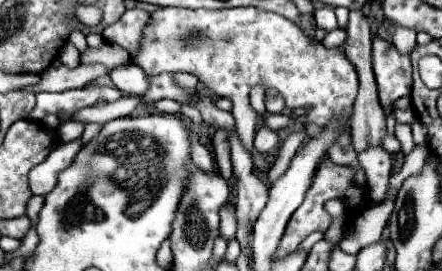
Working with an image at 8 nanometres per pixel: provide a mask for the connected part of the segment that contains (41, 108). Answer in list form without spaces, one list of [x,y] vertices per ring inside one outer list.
[[[87,85],[83,89],[69,89],[61,93],[37,93],[37,103],[29,113],[31,121],[43,121],[47,115],[55,115],[59,121],[83,107],[91,107],[95,101],[117,101],[123,93],[117,87]]]

